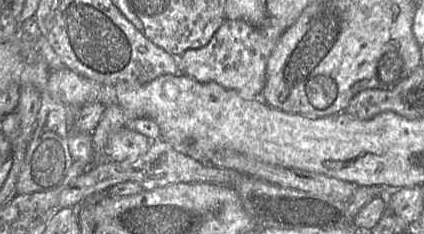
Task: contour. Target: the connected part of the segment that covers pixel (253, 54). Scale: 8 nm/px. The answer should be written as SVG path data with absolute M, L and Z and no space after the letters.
M225 19L206 46L189 49L177 57L180 74L189 76L201 83L216 82L226 89L235 90L247 100L260 97L266 81L267 61L283 33L281 29L260 29L243 20Z

